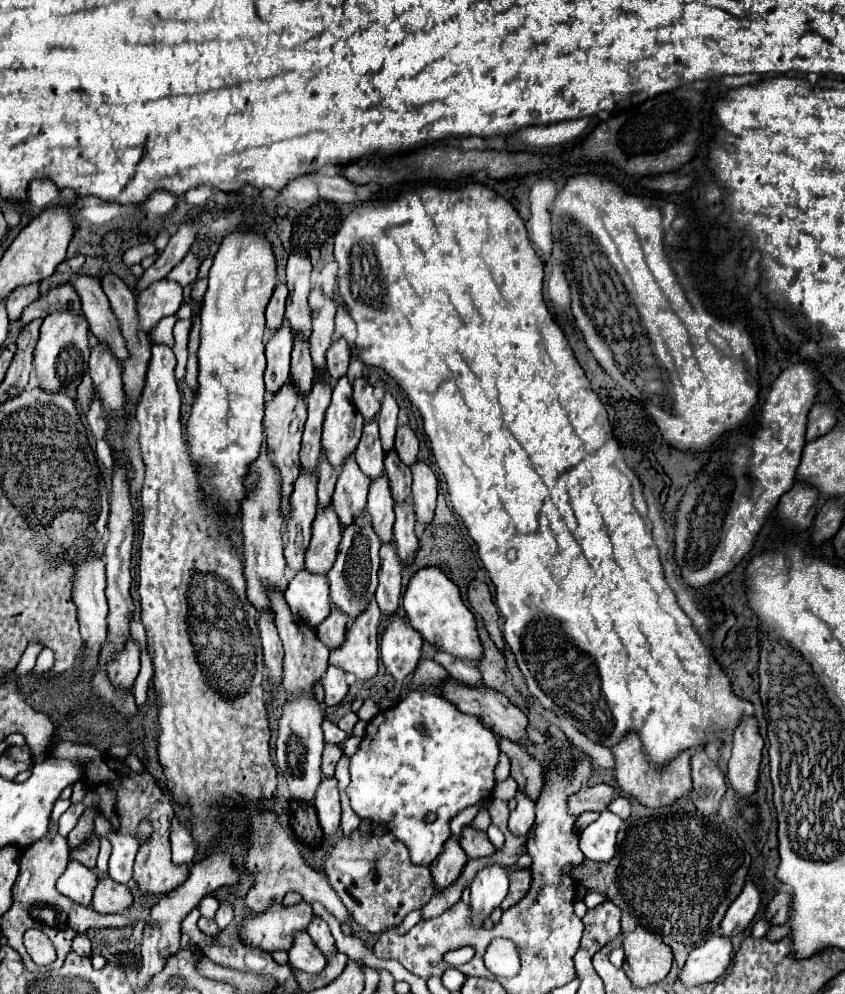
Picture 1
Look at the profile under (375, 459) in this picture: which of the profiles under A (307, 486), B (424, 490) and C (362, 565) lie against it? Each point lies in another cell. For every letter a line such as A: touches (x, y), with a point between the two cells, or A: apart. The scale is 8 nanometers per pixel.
A: apart
B: apart
C: apart

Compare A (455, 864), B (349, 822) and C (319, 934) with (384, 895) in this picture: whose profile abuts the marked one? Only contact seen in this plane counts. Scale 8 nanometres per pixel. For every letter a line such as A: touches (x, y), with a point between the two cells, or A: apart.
A: touches (432, 879)
B: touches (350, 835)
C: apart

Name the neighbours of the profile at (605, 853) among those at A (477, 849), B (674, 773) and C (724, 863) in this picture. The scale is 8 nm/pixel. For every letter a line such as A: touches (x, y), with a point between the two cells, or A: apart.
A: apart
B: apart
C: touches (616, 848)

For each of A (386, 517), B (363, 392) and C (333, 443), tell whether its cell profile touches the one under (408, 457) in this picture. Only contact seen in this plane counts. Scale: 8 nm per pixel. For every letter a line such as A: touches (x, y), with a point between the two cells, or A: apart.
A: apart
B: apart
C: apart

